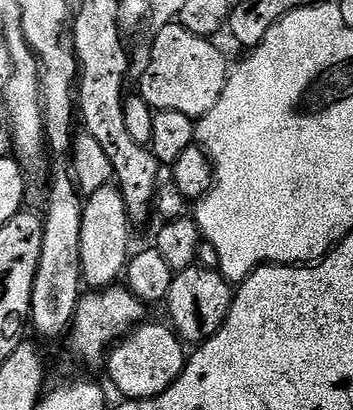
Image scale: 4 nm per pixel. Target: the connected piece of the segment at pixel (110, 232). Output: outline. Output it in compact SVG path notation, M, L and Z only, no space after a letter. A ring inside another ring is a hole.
M106 186L88 193L81 209L81 278L90 289L104 290L116 285L122 279L125 265L129 262L129 231L131 225L127 206L123 206L121 190L116 186Z

